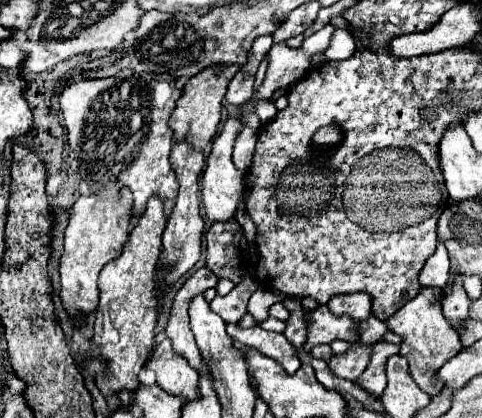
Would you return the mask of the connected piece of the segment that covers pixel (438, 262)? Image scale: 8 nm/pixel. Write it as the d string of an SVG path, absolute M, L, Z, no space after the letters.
M438 243L436 253L426 261L422 273L420 273L420 285L434 285L444 287L450 277L450 259L446 253L446 247Z

